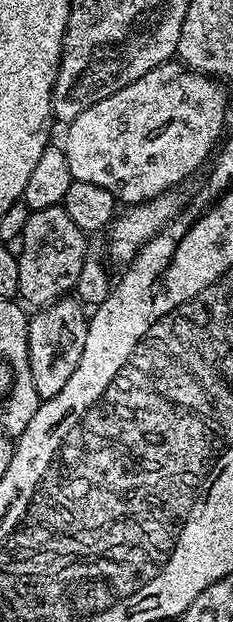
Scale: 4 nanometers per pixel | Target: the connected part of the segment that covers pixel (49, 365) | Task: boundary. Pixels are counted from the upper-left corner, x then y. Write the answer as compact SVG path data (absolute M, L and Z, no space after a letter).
M73 297L57 299L29 315L27 357L31 363L31 377L35 381L38 400L55 397L55 393L59 393L59 389L67 385L71 373L75 373L75 365L79 365L79 357L83 357L88 328L86 308Z

